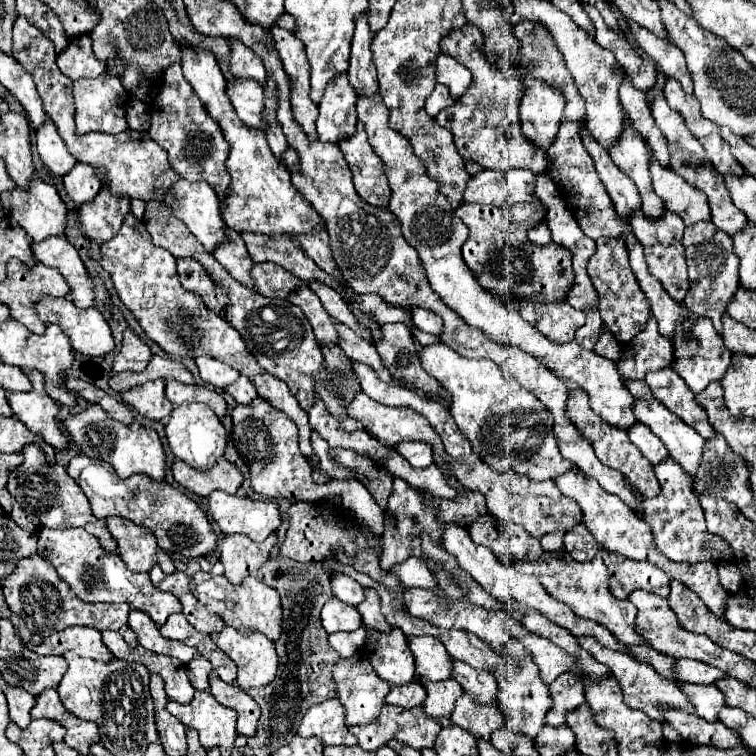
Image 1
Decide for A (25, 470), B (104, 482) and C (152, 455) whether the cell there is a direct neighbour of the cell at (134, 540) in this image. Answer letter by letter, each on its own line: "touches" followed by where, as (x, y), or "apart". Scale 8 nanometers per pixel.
A: touches (111, 535)
B: touches (140, 525)
C: apart

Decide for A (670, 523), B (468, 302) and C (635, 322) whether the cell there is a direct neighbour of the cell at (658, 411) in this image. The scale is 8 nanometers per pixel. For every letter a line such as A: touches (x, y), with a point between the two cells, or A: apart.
A: touches (681, 467)
B: touches (633, 410)
C: apart

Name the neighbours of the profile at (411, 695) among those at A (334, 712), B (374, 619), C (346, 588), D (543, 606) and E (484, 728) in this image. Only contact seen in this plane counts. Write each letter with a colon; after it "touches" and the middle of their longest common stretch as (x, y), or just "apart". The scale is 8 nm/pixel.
A: apart
B: apart
C: apart
D: apart
E: apart

